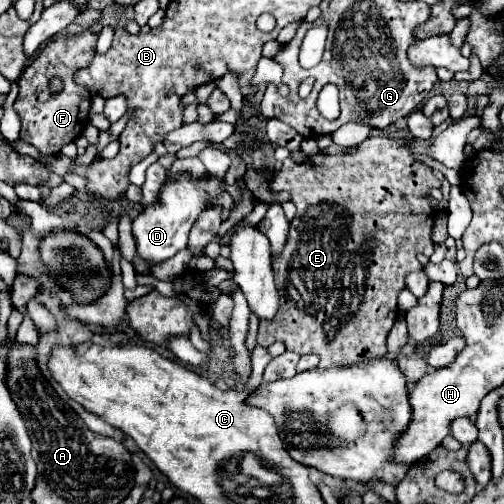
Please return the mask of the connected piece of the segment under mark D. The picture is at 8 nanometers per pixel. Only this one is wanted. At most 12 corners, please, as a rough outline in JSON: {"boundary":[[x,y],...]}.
{"boundary":[[166,181],[132,223],[138,257],[162,263],[186,249],[220,181]]}

